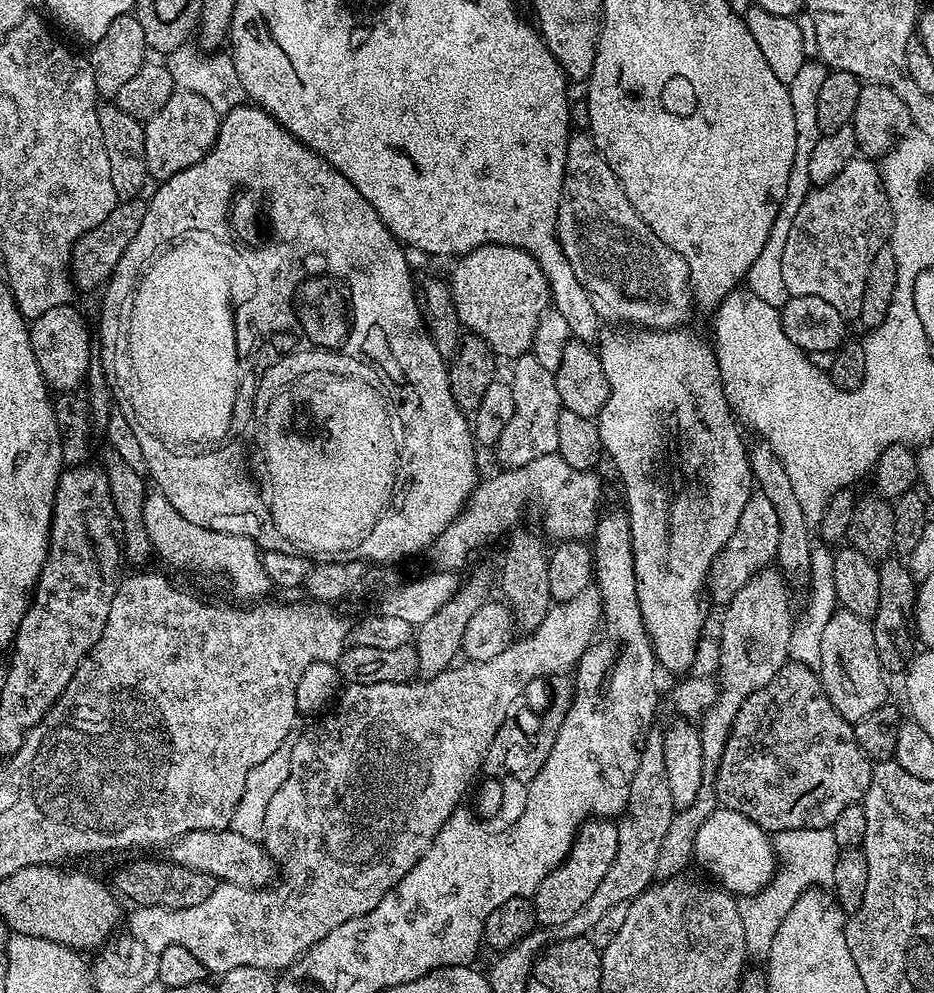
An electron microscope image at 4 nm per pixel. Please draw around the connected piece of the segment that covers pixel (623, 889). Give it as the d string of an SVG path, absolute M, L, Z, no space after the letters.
M653 730L648 733L644 743L642 758L638 758L638 770L634 770L634 782L630 782L628 804L616 824L618 854L614 854L614 862L610 864L606 878L602 878L598 884L598 890L594 890L590 902L586 902L586 906L582 906L582 910L578 910L570 922L562 922L562 926L554 930L556 940L587 937L594 922L598 922L606 910L619 904L628 904L652 887L656 880L658 852L662 850L662 840L666 838L666 830L670 830L670 822L677 811L674 798L670 798L670 781L666 779L664 738L659 731Z

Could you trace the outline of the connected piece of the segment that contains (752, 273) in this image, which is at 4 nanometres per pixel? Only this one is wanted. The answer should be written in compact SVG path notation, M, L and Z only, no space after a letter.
M812 92L812 108L800 108L800 104L793 104L794 113L794 161L790 170L789 179L786 186L786 195L783 202L779 204L778 214L775 215L774 223L770 228L770 235L766 238L766 245L763 247L762 253L758 254L754 265L750 266L747 272L744 284L745 287L761 298L765 303L770 304L779 309L783 307L787 292L785 290L785 282L782 280L782 253L783 247L786 246L787 235L790 234L791 223L794 222L795 215L798 214L799 207L808 197L808 193L812 189L812 180L809 176L808 167L810 163L810 154L816 142L822 136L818 130L817 118L817 94Z

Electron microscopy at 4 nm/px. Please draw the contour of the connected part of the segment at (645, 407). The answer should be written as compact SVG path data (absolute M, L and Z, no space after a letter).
M624 330L616 331L620 332L605 331L598 341L602 370L606 370L606 378L610 382L610 398L606 398L606 406L602 406L598 417L600 437L607 459L612 459L617 474L624 479L624 500L628 503L626 511L632 535L638 602L644 629L652 640L652 652L656 656L657 665L663 671L665 668L668 672L687 673L689 671L687 668L696 660L696 647L700 644L700 631L704 628L704 596L706 600L706 585L712 563L726 546L726 542L730 542L730 538L736 533L738 518L742 518L742 510L746 508L746 502L754 491L752 467L748 461L749 449L744 448L744 440L740 437L741 425L728 404L716 353L707 339L704 341L702 337L695 336L692 332L684 332L688 330L636 330L633 331L633 336L627 336L624 333L627 331Z

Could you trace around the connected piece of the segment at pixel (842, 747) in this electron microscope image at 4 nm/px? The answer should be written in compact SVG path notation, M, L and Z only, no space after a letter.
M787 661L766 686L748 696L740 706L730 736L725 744L720 764L716 768L714 791L719 807L729 808L746 818L750 818L750 822L754 822L769 834L788 830L802 830L803 828L831 828L834 818L838 818L838 814L842 814L842 810L846 810L846 806L859 804L863 801L872 781L873 767L873 761L856 744L853 723L842 718L838 710L835 710L833 703L830 702L825 688L821 684L819 673L804 663Z

